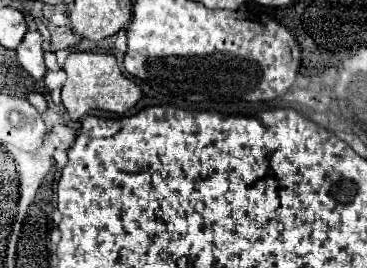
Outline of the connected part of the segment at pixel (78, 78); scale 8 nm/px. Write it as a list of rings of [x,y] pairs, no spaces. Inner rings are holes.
[[[73,52],[67,56],[63,70],[67,72],[67,80],[61,90],[61,100],[63,100],[63,106],[67,108],[67,114],[71,116],[71,120],[79,120],[87,112],[97,110],[97,108],[123,114],[141,100],[141,88],[133,80],[129,80],[121,74],[113,54]]]

